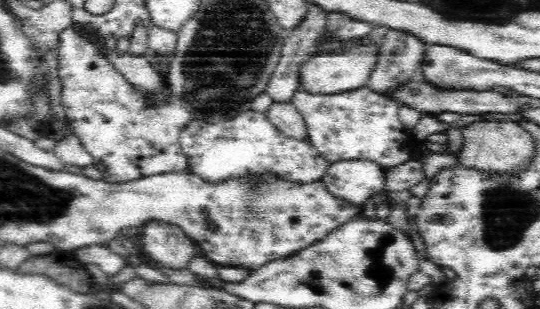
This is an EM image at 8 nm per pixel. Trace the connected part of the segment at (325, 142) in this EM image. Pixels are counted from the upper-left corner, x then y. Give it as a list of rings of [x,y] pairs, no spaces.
[[[367,85],[359,87],[359,89],[334,94],[311,93],[301,89],[295,91],[295,95],[289,102],[303,116],[309,142],[319,150],[324,159],[331,163],[340,160],[371,160],[381,165],[383,169],[391,169],[412,160],[413,155],[417,153],[419,142],[410,135],[410,129],[401,123],[398,116],[403,103],[377,94],[371,91]]]

